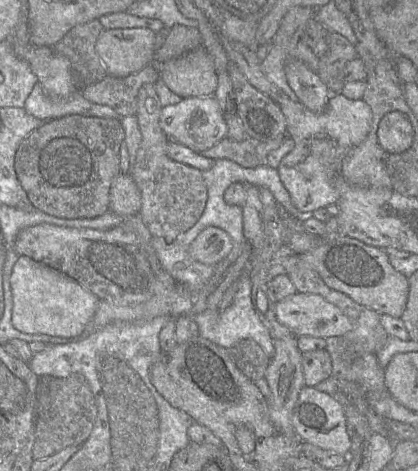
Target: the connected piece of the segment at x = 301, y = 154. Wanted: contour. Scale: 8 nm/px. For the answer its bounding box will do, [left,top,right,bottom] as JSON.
[277,93,372,215]

